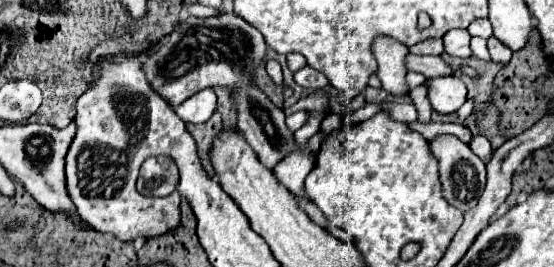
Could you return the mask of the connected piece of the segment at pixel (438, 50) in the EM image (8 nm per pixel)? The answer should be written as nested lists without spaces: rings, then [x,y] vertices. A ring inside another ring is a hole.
[[[442,38],[428,39],[426,42],[420,42],[418,46],[410,48],[412,54],[432,54],[440,56],[442,54]]]

